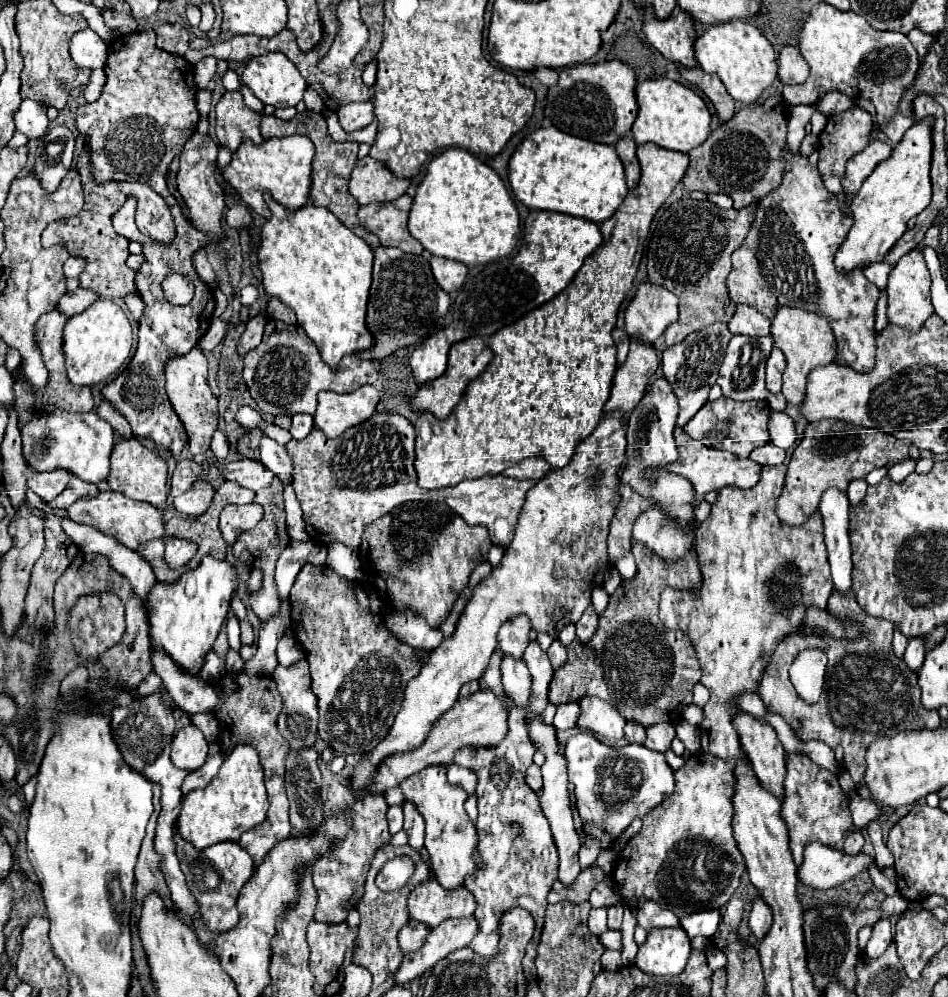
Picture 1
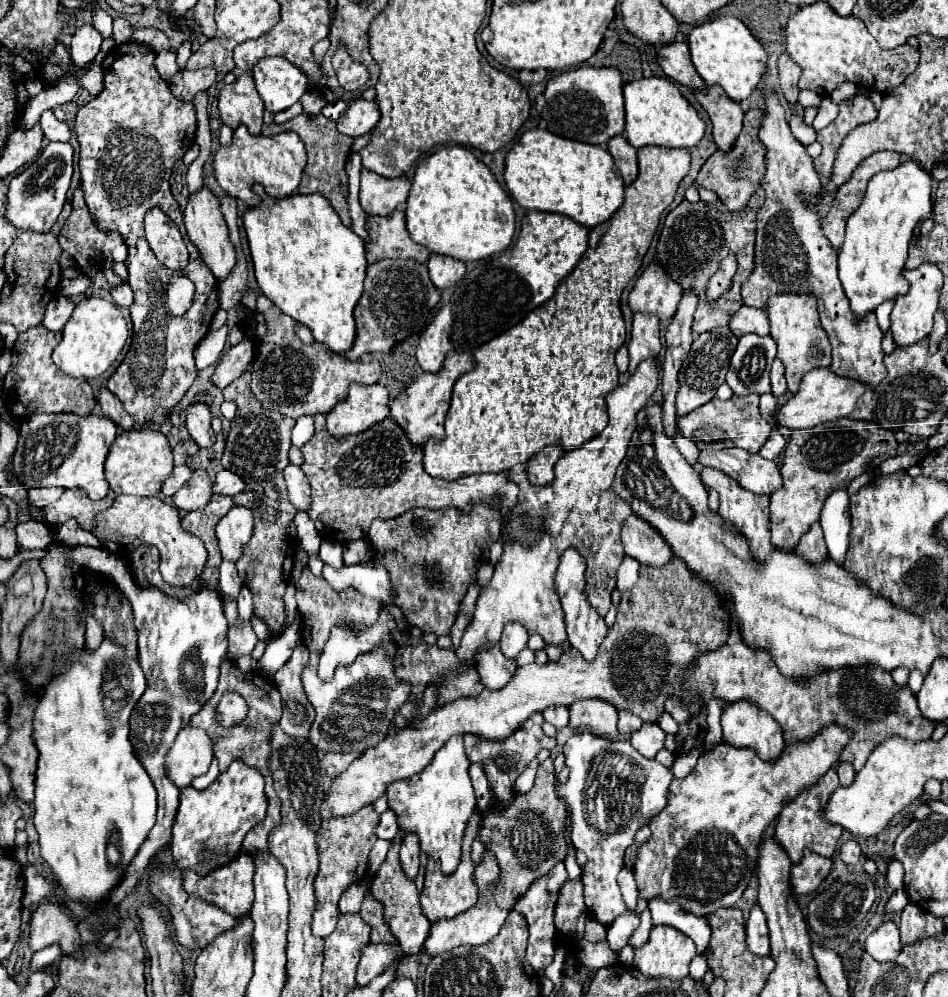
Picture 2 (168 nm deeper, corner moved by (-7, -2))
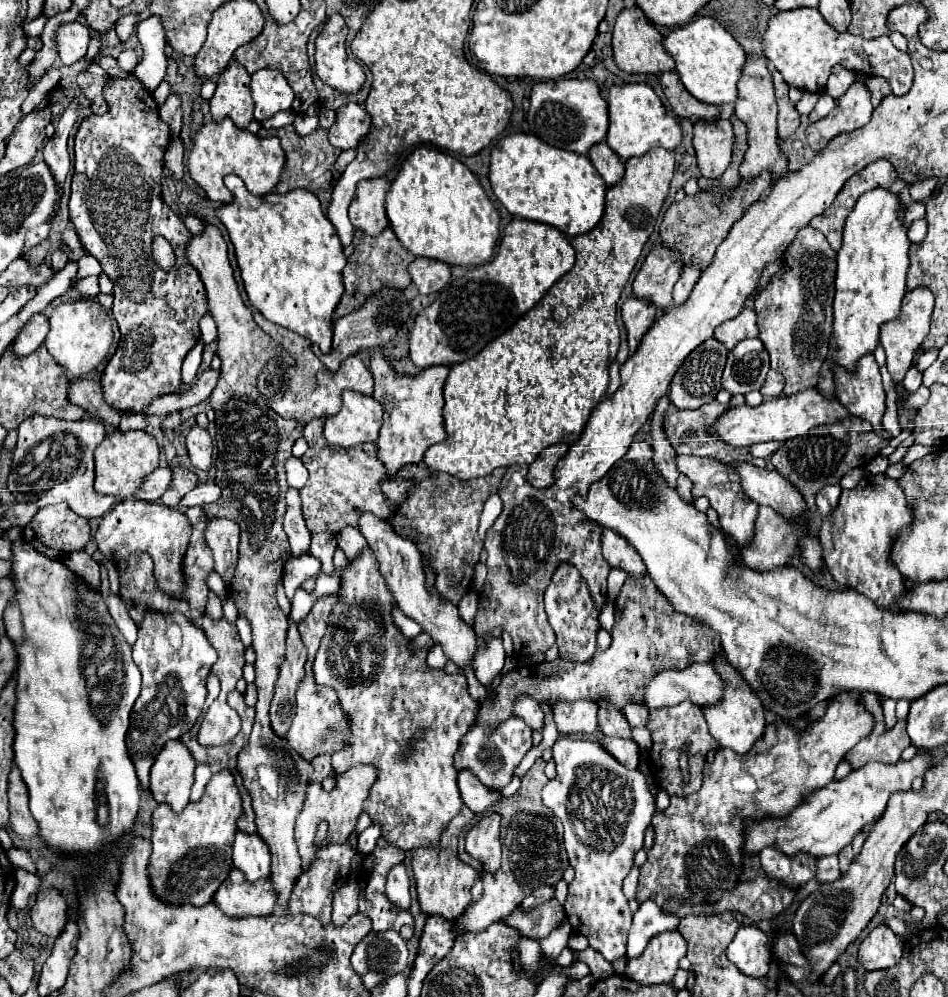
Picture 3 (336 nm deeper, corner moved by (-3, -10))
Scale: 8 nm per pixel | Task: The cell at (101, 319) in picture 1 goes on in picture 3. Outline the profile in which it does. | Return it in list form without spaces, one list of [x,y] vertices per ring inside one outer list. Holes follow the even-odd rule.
[[[77,299],[57,305],[49,317],[49,323],[51,329],[45,339],[45,347],[55,363],[63,367],[71,377],[83,379],[109,357],[109,349],[113,345],[113,327],[107,311],[95,299]]]

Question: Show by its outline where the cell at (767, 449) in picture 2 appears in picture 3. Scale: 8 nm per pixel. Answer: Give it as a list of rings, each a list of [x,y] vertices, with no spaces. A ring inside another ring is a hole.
[[[761,443],[761,445],[751,445],[751,453],[753,453],[755,457],[763,457],[763,459],[771,457],[777,449],[779,449],[779,443]]]

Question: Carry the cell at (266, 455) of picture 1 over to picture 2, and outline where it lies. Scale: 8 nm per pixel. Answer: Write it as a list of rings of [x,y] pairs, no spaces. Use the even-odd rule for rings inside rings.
[[[287,465],[283,473],[285,473],[285,481],[287,481],[289,501],[295,505],[297,511],[309,511],[311,487],[309,487],[307,475],[301,471],[301,467],[295,467],[295,465]]]

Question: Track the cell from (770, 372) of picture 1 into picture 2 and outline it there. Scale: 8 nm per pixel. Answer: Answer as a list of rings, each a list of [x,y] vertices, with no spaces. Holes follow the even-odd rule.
[[[775,359],[773,367],[771,367],[771,393],[775,397],[779,397],[785,391],[787,391],[787,383],[785,383],[785,375],[783,375],[783,363],[779,359]]]

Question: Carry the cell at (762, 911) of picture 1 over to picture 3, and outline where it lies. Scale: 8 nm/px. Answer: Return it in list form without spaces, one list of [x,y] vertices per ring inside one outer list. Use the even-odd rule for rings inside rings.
[[[741,925],[727,947],[727,959],[745,975],[765,977],[771,965],[769,937],[755,925]]]

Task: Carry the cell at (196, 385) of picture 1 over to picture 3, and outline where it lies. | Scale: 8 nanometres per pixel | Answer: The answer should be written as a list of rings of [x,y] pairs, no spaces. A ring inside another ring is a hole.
[[[199,425],[191,427],[189,435],[187,435],[187,453],[191,463],[197,469],[207,471],[213,463],[213,443],[211,437],[207,433],[207,429],[201,429]]]

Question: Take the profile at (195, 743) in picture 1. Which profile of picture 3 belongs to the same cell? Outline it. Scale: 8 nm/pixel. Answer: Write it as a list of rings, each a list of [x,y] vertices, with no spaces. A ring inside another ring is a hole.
[[[181,739],[169,741],[161,749],[161,753],[157,755],[151,767],[151,791],[153,791],[155,801],[169,803],[173,811],[183,811],[183,807],[189,803],[189,797],[191,797],[191,787],[195,781],[195,767],[197,767],[197,761],[193,753],[187,749],[187,745]]]

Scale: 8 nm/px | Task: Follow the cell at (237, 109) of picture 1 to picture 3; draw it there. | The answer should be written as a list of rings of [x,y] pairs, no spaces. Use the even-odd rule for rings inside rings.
[[[231,61],[217,81],[215,95],[209,99],[213,121],[229,117],[239,129],[249,127],[249,123],[253,121],[253,99],[249,81],[249,73],[237,61]]]

